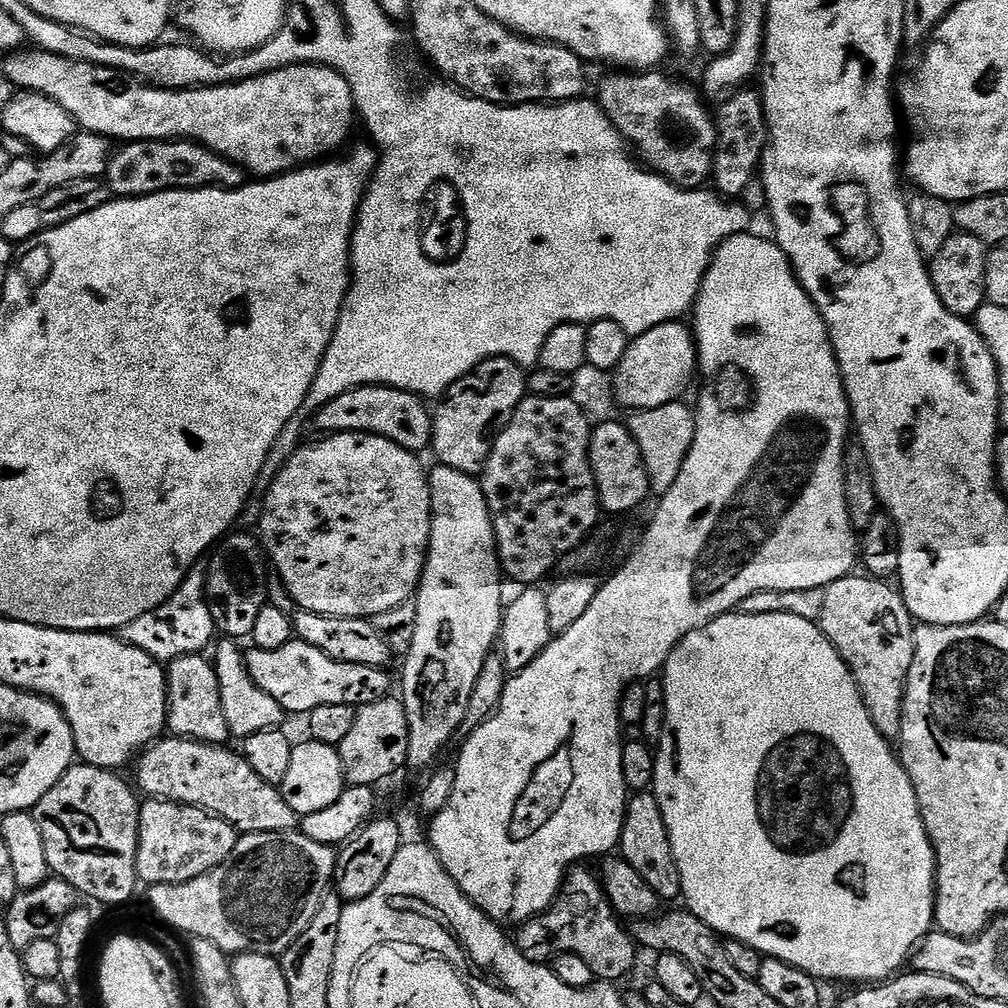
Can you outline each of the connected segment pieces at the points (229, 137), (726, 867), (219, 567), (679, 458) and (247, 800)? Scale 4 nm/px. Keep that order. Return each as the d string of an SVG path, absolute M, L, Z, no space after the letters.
M35 46L25 47L17 50L7 57L8 60L2 64L2 70L6 78L17 89L37 92L62 106L72 115L73 120L85 132L97 132L100 136L106 136L116 142L131 142L133 140L195 140L198 144L205 144L212 152L217 152L228 160L235 162L238 167L244 169L245 173L256 178L267 178L279 176L282 172L291 172L301 166L307 166L329 154L336 154L340 147L348 140L352 132L352 116L354 120L354 101L352 99L352 87L348 84L346 77L337 72L335 68L329 68L323 64L290 64L286 68L276 68L273 72L263 72L261 76L249 76L246 80L225 82L223 84L209 84L203 88L158 88L139 76L125 72L122 68L107 68L101 64L91 64L85 60L71 60L65 56L59 56L53 52L46 52L43 48Z
M733 610L725 616L716 616L690 630L674 646L672 653L662 669L662 683L664 686L664 730L658 737L660 749L655 749L656 769L652 779L651 791L654 793L658 806L662 810L662 818L666 822L666 830L670 838L670 846L674 854L674 862L678 866L680 875L680 894L687 911L693 912L698 919L706 922L706 926L713 928L721 937L746 942L754 950L758 950L761 956L767 958L773 956L782 962L790 962L790 966L798 966L798 970L806 970L806 974L815 976L817 981L824 980L864 980L860 982L884 982L893 974L899 973L900 968L905 967L906 961L911 957L915 947L933 931L934 917L936 915L936 852L932 848L932 840L928 837L926 826L922 822L922 814L918 806L918 798L914 794L914 786L906 774L899 755L894 751L893 745L880 733L878 726L870 718L870 714L864 705L864 699L860 697L858 686L846 666L846 662L838 654L838 650L824 636L819 623L815 620L800 618L797 614L788 612L774 613L744 613Z
M229 531L211 549L207 557L208 568L204 572L204 598L210 606L217 633L224 638L251 637L254 621L262 611L262 606L268 603L270 568L261 541L253 533L252 537L248 532L236 531Z
M673 402L657 408L636 410L629 416L632 417L627 417L626 423L640 447L648 475L648 487L657 497L665 496L670 486L674 486L678 474L682 474L682 466L690 454L696 433L696 413L691 407L687 408L684 402Z
M169 735L168 740L165 738L157 739L155 742L148 745L147 748L143 749L139 753L138 759L135 761L136 764L136 780L134 784L137 789L148 798L155 798L158 800L172 800L176 804L189 804L192 808L201 808L204 812L211 812L213 816L222 818L232 828L235 828L237 833L243 834L245 832L290 832L297 827L298 817L294 810L290 810L289 804L286 802L286 798L282 798L279 787L277 785L266 782L262 778L258 778L257 772L250 767L250 762L246 762L246 758L240 755L239 751L233 750L231 747L221 746L219 744L203 744L197 740L181 740L178 736Z

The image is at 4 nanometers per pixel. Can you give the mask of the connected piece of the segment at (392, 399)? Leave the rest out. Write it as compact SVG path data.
M365 384L363 388L351 388L346 394L338 394L338 398L334 398L330 402L326 402L326 406L322 406L314 413L314 421L321 428L321 433L331 434L333 432L374 432L377 436L384 436L387 440L393 440L398 446L402 446L407 452L417 454L423 453L423 448L427 449L432 442L432 418L433 413L427 408L425 401L417 396L415 392L408 392L404 388L389 388L386 384Z

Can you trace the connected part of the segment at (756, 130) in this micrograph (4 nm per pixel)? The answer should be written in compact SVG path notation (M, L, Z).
M744 90L733 91L723 101L725 104L720 109L715 109L714 112L716 150L712 153L710 180L711 183L716 183L714 185L715 191L725 198L740 198L746 186L757 177L768 142L764 102L760 99L759 91L742 91Z

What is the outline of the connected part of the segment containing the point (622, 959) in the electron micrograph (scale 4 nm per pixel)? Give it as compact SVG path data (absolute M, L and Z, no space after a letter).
M588 866L568 869L560 891L549 903L553 904L517 927L514 943L517 950L535 964L548 964L558 952L578 954L578 958L590 966L597 981L617 982L635 966L638 945L631 931L620 925L621 917L608 901L599 875L584 867Z

